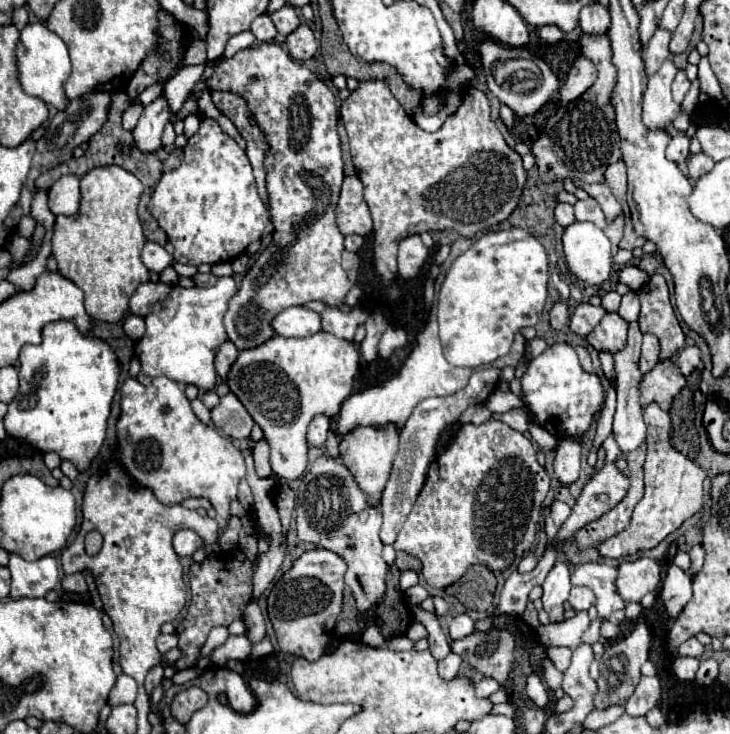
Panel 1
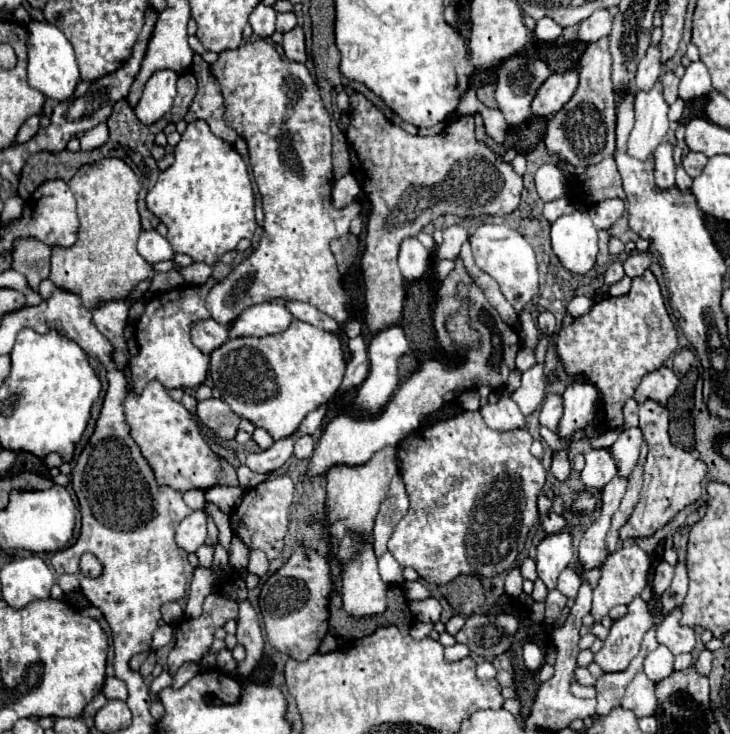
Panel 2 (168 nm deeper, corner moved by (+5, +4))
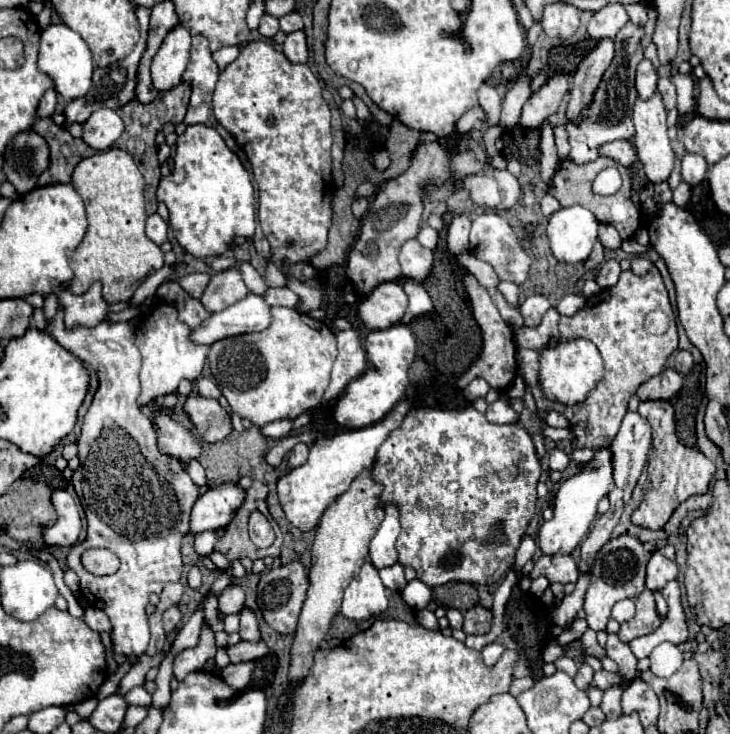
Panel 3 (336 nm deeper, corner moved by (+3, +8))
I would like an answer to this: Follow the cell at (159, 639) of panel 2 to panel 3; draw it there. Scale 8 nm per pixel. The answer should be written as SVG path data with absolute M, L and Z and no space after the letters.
M172 606L172 608L168 608L166 612L164 612L164 616L162 616L162 622L164 622L164 630L166 632L172 632L174 630L174 626L178 624L178 620L180 620L180 610L176 608L176 606Z

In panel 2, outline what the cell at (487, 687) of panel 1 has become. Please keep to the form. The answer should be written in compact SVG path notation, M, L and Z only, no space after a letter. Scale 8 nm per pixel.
M490 660L480 662L476 672L478 672L478 678L480 678L480 680L490 680L490 678L494 678L494 676L496 676L496 668L494 668L494 664L492 664Z

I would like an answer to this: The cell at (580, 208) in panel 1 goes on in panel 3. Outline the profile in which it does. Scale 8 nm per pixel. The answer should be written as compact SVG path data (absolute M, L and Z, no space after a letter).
M628 22L618 36L614 38L614 46L616 46L616 54L614 60L610 64L610 68L606 70L596 94L594 94L594 102L588 110L584 110L582 116L582 124L574 126L574 124L566 124L568 136L570 136L570 160L574 160L576 164L584 164L584 162L592 162L596 160L598 154L598 146L604 142L612 142L612 140L630 140L634 136L634 124L632 124L632 106L634 100L638 96L636 86L634 86L634 78L636 78L636 66L638 62L644 58L644 50L642 50L642 40L644 36L644 26Z

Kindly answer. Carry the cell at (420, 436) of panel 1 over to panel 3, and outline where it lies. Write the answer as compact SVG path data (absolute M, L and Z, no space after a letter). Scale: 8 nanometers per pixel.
M396 504L386 506L386 518L380 524L376 536L370 542L370 558L372 564L380 570L386 566L392 566L398 560L398 552L394 548L394 542L400 534L400 510Z

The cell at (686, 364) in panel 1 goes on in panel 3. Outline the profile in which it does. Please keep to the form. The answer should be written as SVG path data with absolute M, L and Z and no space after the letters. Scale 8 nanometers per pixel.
M678 350L674 362L676 362L676 370L680 374L688 374L692 368L692 354L688 350Z

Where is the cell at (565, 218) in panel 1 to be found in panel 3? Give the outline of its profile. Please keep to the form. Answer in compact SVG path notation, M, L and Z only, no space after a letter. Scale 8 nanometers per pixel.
M546 194L546 196L540 200L540 206L542 206L542 214L544 214L546 218L550 218L554 212L558 212L558 210L562 208L562 204L558 204L558 200L556 200L554 196L550 196L550 194Z

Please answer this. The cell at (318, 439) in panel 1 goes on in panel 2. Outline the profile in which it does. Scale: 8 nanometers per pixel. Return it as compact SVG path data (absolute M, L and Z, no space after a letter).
M302 436L296 444L294 444L294 456L298 460L304 460L304 458L310 458L314 452L314 440L312 436Z

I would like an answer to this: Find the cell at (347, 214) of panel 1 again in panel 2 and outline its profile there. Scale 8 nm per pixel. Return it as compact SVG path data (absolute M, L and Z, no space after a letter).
M352 174L342 176L340 180L334 182L334 190L332 190L332 206L336 210L344 208L346 204L350 204L352 200L358 200L360 196L360 186L356 182L356 178Z

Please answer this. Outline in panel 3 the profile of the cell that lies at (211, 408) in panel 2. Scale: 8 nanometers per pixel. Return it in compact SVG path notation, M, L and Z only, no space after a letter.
M188 396L184 410L190 414L194 426L200 430L206 442L220 442L232 432L230 412L222 408L218 400Z

